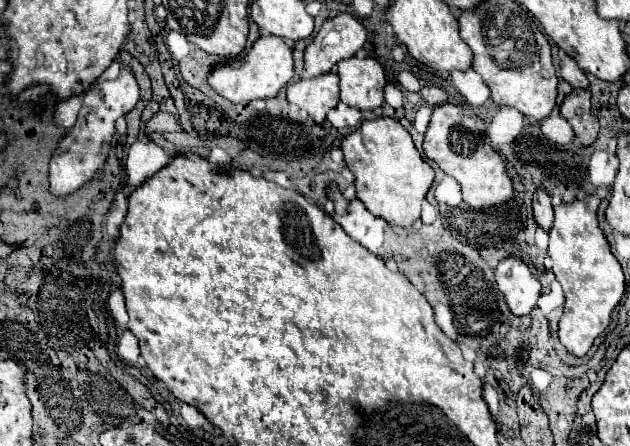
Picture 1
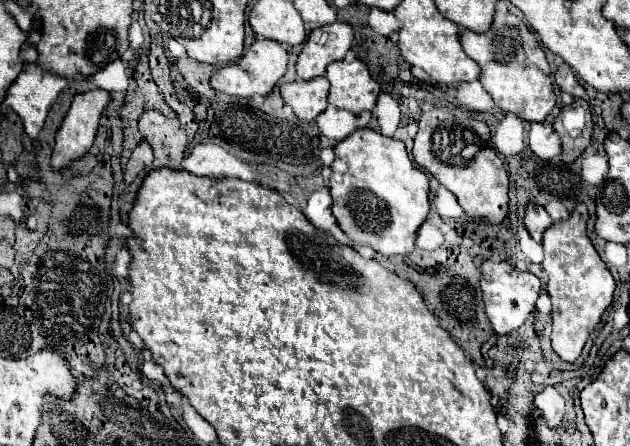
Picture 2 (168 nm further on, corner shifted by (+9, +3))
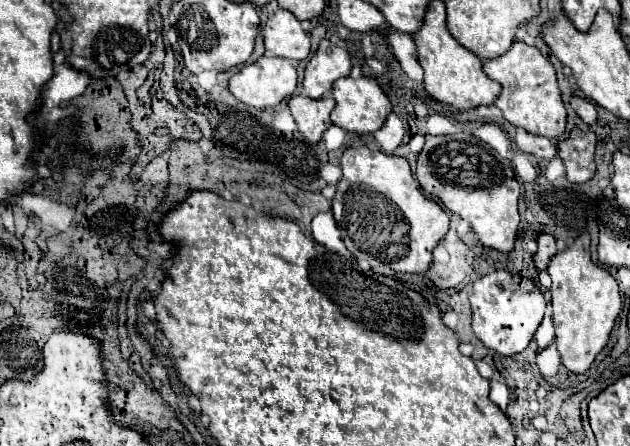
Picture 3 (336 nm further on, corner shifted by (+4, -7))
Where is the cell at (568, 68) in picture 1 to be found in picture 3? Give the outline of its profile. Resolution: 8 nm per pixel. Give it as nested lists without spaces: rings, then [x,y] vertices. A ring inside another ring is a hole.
[[[572,96],[570,98],[570,106],[574,108],[574,112],[586,122],[586,124],[594,124],[596,122],[596,108],[590,100],[580,98],[580,96]]]

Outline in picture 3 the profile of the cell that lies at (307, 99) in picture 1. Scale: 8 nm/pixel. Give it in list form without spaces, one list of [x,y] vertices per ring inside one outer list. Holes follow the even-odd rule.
[[[292,96],[288,100],[288,108],[298,124],[298,130],[306,136],[308,142],[318,142],[322,132],[332,124],[330,112],[334,108],[334,98],[308,98],[308,96]]]

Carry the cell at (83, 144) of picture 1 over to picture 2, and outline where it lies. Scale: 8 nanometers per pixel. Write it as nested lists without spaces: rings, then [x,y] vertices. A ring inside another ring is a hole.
[[[91,90],[75,96],[55,138],[57,142],[51,158],[53,168],[67,168],[73,160],[87,154],[87,150],[93,144],[101,112],[109,104],[109,100],[109,94],[103,90]]]

